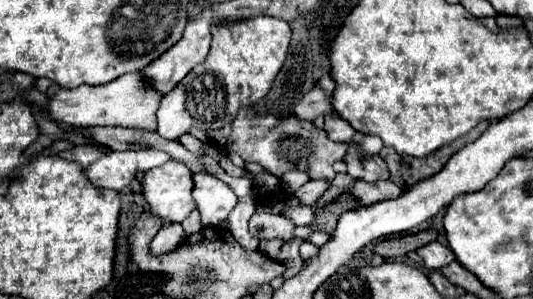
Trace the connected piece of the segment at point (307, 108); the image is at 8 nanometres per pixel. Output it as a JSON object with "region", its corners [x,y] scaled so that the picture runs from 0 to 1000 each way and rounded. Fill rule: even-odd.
{"region":[[[589,291],[582,311],[574,311],[552,358],[555,385],[574,405],[589,405],[597,385],[615,391],[627,378],[619,331],[612,324],[612,304],[600,291]]]}

